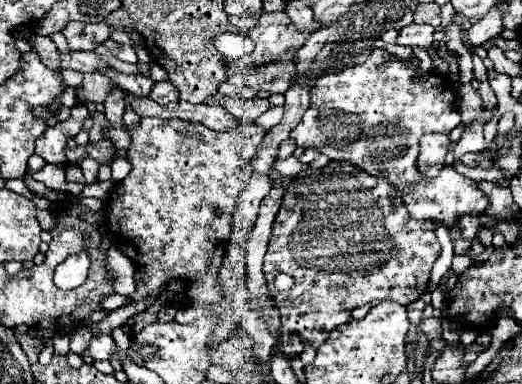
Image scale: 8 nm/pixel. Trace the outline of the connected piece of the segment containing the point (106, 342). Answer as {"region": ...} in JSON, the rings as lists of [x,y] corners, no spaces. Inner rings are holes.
{"region":[[[94,335],[88,349],[90,349],[90,355],[94,361],[110,361],[112,357],[118,357],[122,361],[122,353],[118,351],[118,347],[110,335]]]}

